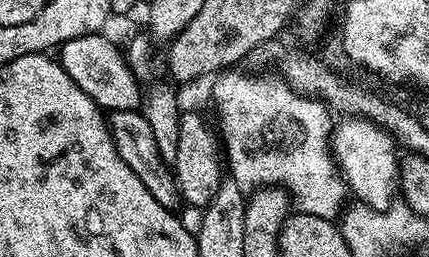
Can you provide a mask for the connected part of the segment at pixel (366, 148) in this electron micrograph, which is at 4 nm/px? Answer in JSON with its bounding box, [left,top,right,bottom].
[331,116,398,210]

